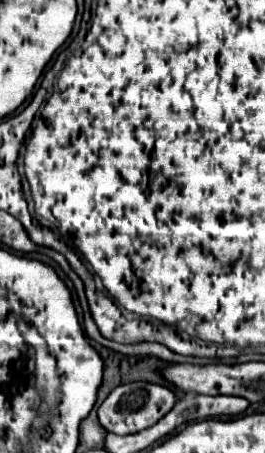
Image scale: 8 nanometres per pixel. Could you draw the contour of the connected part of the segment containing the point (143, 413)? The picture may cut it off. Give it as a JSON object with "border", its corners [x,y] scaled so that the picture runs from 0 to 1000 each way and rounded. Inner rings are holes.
{"border":[[[517,841],[517,845],[449,850],[442,859],[426,859],[411,868],[411,876],[366,903],[366,921],[374,921],[381,943],[404,956],[494,960],[494,956],[525,956],[525,951],[585,938],[653,894],[660,894],[660,868],[645,859],[630,859],[615,850],[585,850],[585,845]]]}

